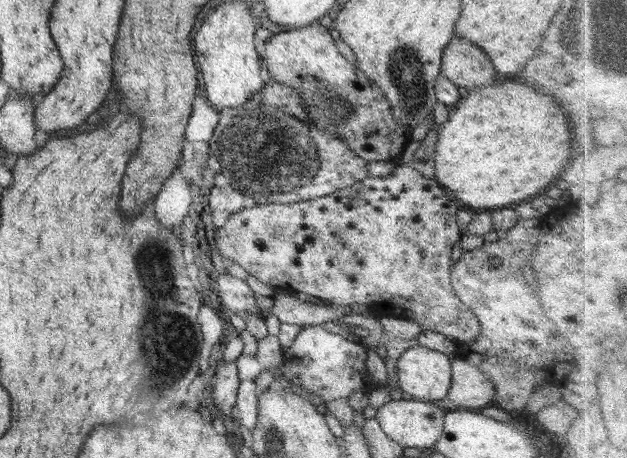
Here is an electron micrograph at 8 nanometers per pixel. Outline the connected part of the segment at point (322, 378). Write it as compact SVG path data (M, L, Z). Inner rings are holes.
M320 325L301 327L294 343L283 350L283 375L287 380L305 390L310 390L327 402L337 398L349 398L351 393L361 389L370 392L378 386L367 370L367 346L351 342L339 334L325 330Z

